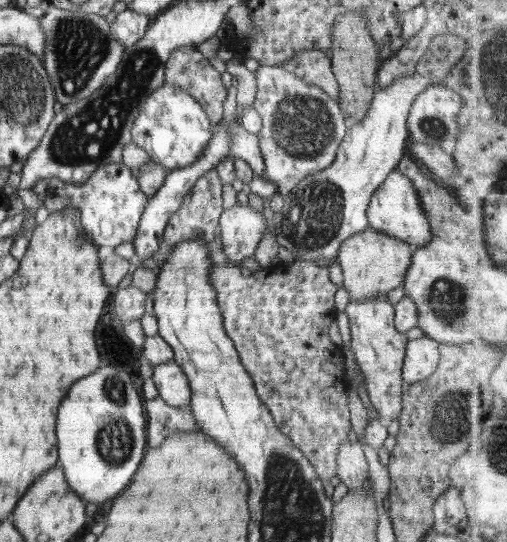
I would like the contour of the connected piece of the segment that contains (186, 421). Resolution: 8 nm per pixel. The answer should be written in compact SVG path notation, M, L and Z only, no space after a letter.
M160 396L145 400L147 447L158 447L176 432L194 432L199 427L188 406L171 407Z

